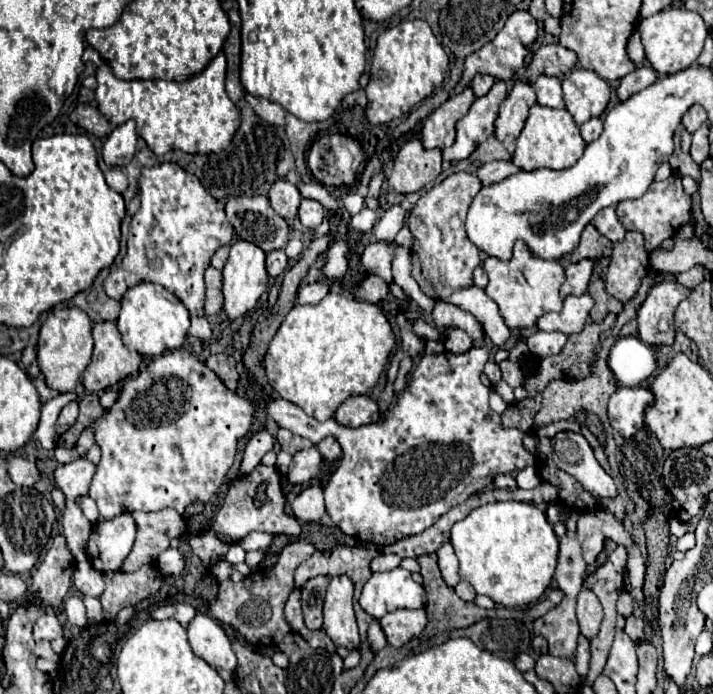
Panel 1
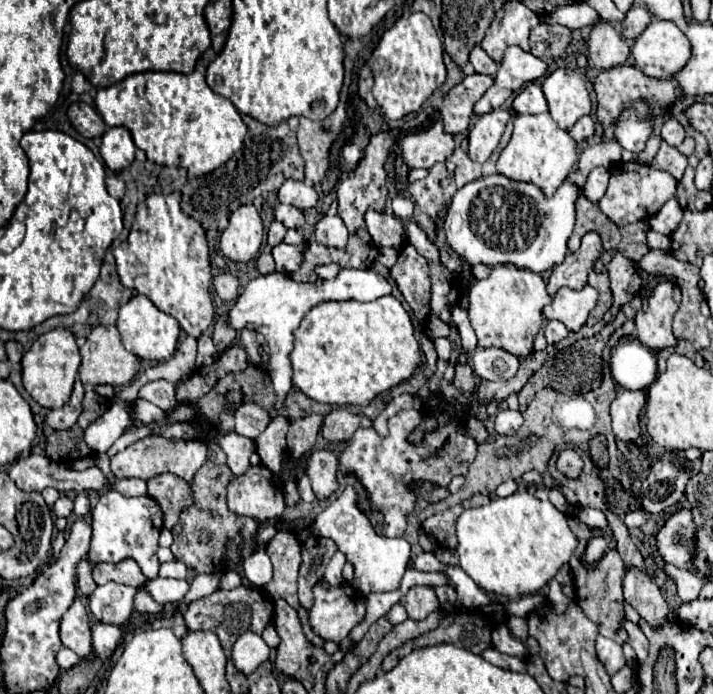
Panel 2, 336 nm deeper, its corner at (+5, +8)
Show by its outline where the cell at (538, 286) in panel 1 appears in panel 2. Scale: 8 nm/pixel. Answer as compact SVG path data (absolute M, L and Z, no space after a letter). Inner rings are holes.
M497 265L483 281L473 281L469 291L469 317L481 349L499 347L507 353L527 359L533 353L533 341L543 329L543 307L551 303L541 275L513 265Z

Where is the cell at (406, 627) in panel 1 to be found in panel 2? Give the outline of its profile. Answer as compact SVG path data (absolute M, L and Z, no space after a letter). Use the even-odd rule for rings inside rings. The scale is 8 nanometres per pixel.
M417 585L407 591L405 597L401 597L401 605L407 609L411 619L423 619L429 613L439 609L439 601L433 587Z

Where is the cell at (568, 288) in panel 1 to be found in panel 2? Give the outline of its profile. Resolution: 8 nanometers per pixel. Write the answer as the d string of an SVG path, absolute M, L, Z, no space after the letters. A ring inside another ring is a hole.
M595 231L585 233L581 239L581 247L575 253L569 253L563 263L553 267L553 273L547 283L547 293L553 295L561 287L583 289L587 285L587 273L593 269L593 263L599 259L603 251L601 237Z

